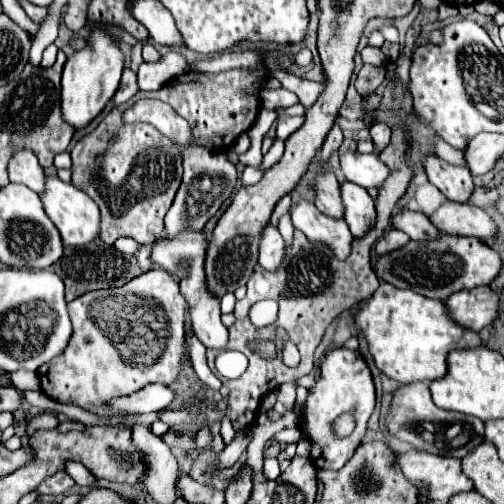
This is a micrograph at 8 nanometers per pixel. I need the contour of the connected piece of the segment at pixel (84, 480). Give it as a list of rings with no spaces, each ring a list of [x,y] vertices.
[[[69,461],[65,471],[67,471],[67,473],[73,477],[73,481],[75,481],[77,485],[81,485],[81,487],[93,487],[93,485],[97,485],[97,479],[95,479],[95,477],[91,475],[91,471],[89,471],[85,465],[81,465],[81,463]]]

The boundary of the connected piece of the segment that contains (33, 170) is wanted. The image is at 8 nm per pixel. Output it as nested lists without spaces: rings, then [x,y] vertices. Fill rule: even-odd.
[[[23,149],[23,151],[15,153],[15,157],[11,157],[9,179],[11,179],[11,183],[27,185],[29,189],[33,189],[39,195],[45,191],[45,171],[39,165],[37,157],[27,149]]]

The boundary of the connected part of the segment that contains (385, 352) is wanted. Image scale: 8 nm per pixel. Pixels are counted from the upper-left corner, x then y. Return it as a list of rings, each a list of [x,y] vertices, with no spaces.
[[[389,283],[379,285],[369,303],[357,311],[355,323],[365,333],[369,351],[379,371],[399,383],[441,379],[447,375],[447,355],[453,349],[483,345],[475,331],[457,325],[447,315],[443,301],[427,299],[411,291],[401,291]]]

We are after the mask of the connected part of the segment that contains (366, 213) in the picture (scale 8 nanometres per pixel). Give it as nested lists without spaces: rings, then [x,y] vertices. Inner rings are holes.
[[[343,183],[341,195],[345,203],[345,221],[351,229],[353,239],[365,237],[375,225],[375,215],[377,215],[371,195],[355,183]]]

